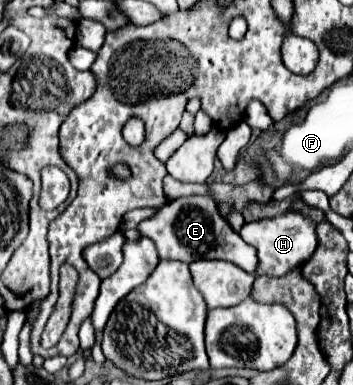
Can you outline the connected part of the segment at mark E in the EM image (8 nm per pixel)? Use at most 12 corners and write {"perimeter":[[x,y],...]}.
{"perimeter":[[207,196],[169,200],[139,222],[161,260],[225,260],[257,254]]}

